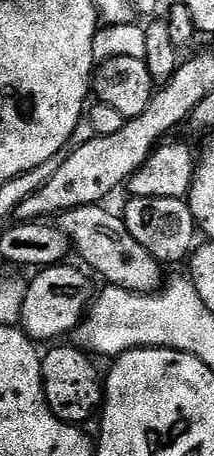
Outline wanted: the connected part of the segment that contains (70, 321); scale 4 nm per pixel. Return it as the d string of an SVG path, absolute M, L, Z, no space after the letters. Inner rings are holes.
M60 264L44 266L30 283L26 283L23 291L23 316L21 329L28 338L36 343L54 343L63 340L70 330L78 331L85 318L85 311L93 298L88 271L78 265ZM79 269L79 270L78 270ZM55 338L55 339L54 339Z

